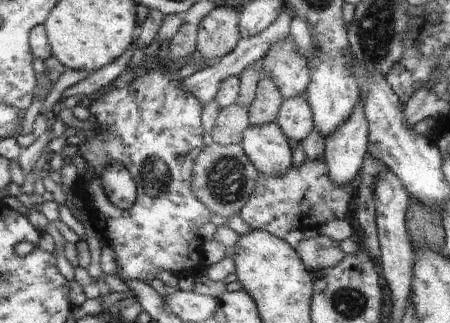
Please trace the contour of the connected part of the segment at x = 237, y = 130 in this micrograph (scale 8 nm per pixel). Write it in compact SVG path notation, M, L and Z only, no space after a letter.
M237 102L220 110L217 124L211 134L213 141L220 145L242 144L244 132L250 123L249 108Z

